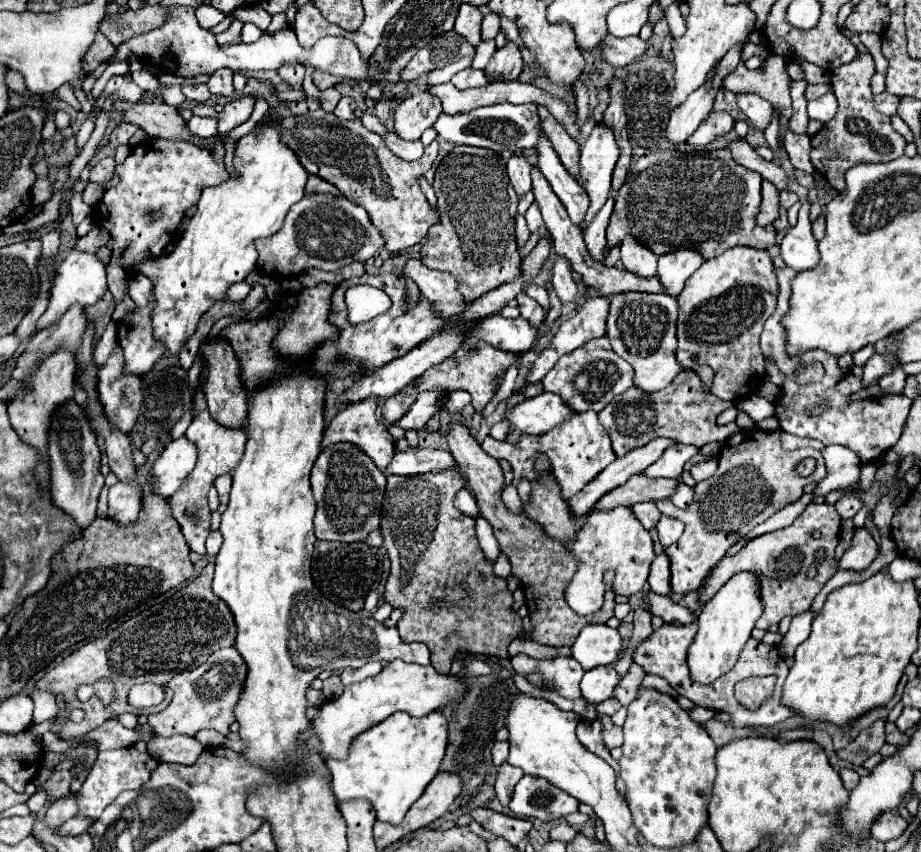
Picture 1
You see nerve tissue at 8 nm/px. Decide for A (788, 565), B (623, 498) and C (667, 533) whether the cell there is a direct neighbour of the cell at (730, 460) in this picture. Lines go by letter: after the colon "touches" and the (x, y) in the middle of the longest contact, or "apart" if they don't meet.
A: touches (708, 573)
B: touches (662, 499)
C: touches (680, 521)

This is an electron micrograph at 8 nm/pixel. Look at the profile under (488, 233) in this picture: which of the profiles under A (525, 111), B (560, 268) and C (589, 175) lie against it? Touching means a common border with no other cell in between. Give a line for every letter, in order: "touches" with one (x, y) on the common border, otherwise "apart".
A: touches (479, 146)
B: apart
C: apart

